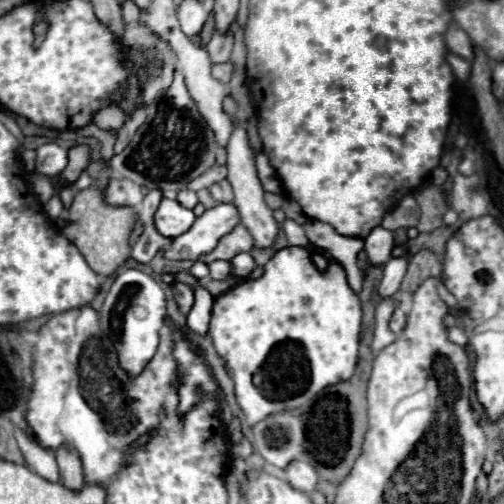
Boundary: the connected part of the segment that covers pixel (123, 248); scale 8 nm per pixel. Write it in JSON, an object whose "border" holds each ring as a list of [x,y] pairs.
{"border":[[[88,187],[84,191],[78,191],[72,207],[66,215],[66,225],[60,229],[60,233],[72,241],[90,269],[98,275],[112,275],[130,255],[128,237],[134,227],[134,213],[132,207],[110,207],[102,201],[102,193],[98,193],[98,187]]]}

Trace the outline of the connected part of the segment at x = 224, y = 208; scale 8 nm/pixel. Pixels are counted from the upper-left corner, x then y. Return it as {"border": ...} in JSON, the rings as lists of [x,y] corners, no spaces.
{"border":[[[218,203],[212,209],[206,209],[204,215],[196,217],[190,231],[176,237],[172,245],[164,251],[168,259],[192,259],[210,253],[218,241],[228,235],[240,223],[240,213],[232,203]]]}

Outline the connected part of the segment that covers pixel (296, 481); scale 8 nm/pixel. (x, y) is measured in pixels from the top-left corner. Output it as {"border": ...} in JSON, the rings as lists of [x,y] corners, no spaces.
{"border":[[[294,461],[294,465],[290,465],[290,469],[286,469],[286,479],[294,489],[298,489],[302,493],[314,493],[320,483],[316,469],[304,461]]]}

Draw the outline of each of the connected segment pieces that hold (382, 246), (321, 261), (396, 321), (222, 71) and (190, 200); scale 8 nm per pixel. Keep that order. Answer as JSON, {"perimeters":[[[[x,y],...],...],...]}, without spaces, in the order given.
{"perimeters":[[[[376,227],[364,241],[366,241],[364,249],[368,253],[368,261],[372,265],[384,265],[394,247],[394,233],[384,227]]],[[[308,245],[308,251],[310,251],[310,257],[312,257],[312,263],[316,265],[316,269],[320,271],[320,273],[326,273],[328,271],[328,267],[330,267],[330,259],[324,255],[324,253],[320,253],[314,245]]],[[[398,307],[398,309],[394,311],[392,319],[390,319],[390,329],[392,329],[394,333],[400,333],[404,327],[406,327],[406,313]]],[[[228,61],[228,63],[222,63],[222,65],[214,65],[212,67],[212,77],[222,81],[222,83],[230,83],[232,79],[232,73],[234,73],[234,65]]],[[[182,189],[182,191],[178,193],[178,201],[180,201],[186,209],[194,209],[196,203],[198,203],[198,197],[196,197],[194,191],[190,191],[190,189]]]]}

